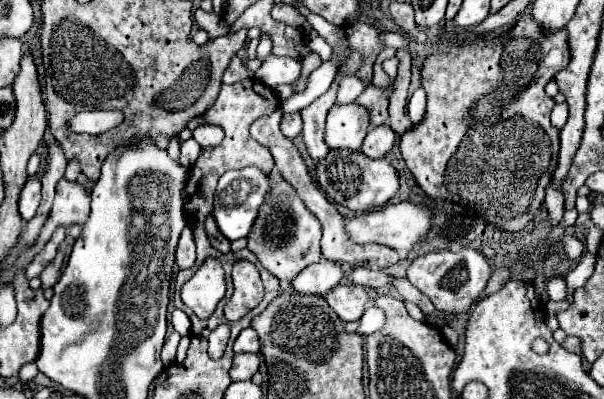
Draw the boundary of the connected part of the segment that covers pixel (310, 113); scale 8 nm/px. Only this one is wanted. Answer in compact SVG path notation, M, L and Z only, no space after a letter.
M333 84L323 96L319 96L313 104L309 104L307 108L301 110L301 118L303 118L303 140L307 144L309 156L313 158L313 162L321 162L325 160L329 148L323 142L323 128L325 128L325 116L329 112L329 108L335 104L335 96L337 96L337 84Z

